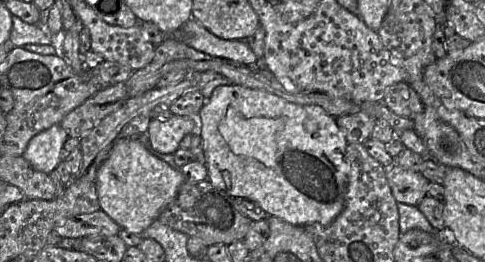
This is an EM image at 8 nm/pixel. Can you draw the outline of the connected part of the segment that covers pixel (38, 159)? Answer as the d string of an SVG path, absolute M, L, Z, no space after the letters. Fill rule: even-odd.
M55 124L30 140L23 157L34 169L49 174L64 160L63 146L68 138L60 124Z

